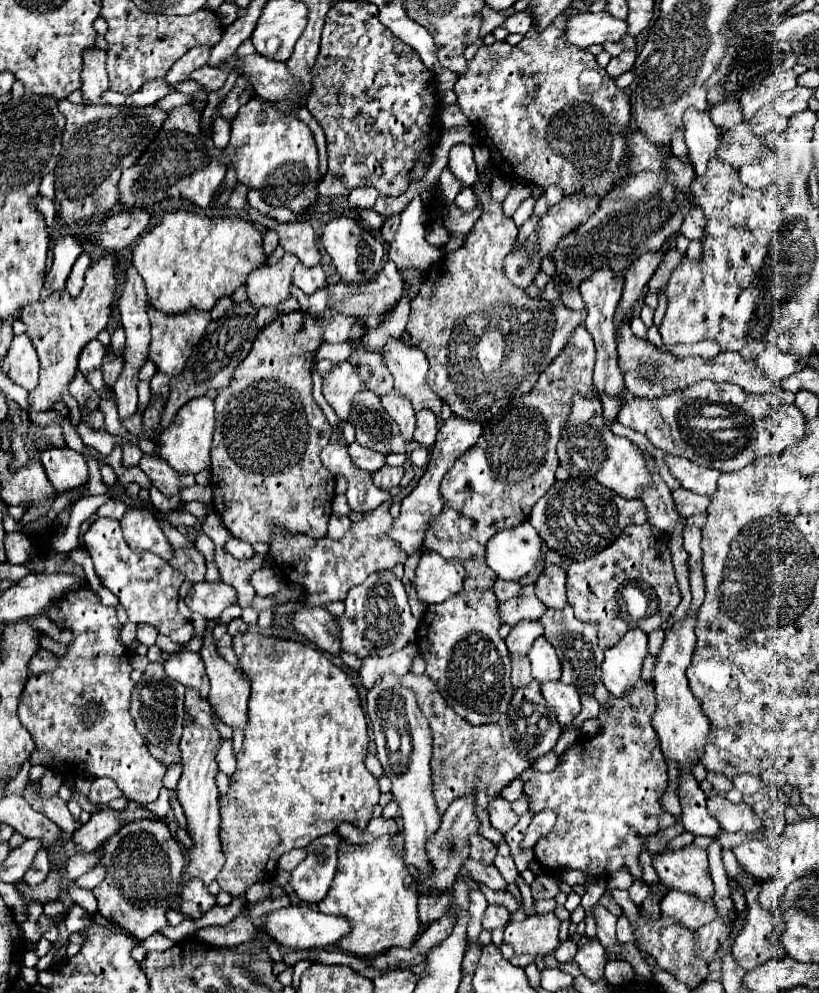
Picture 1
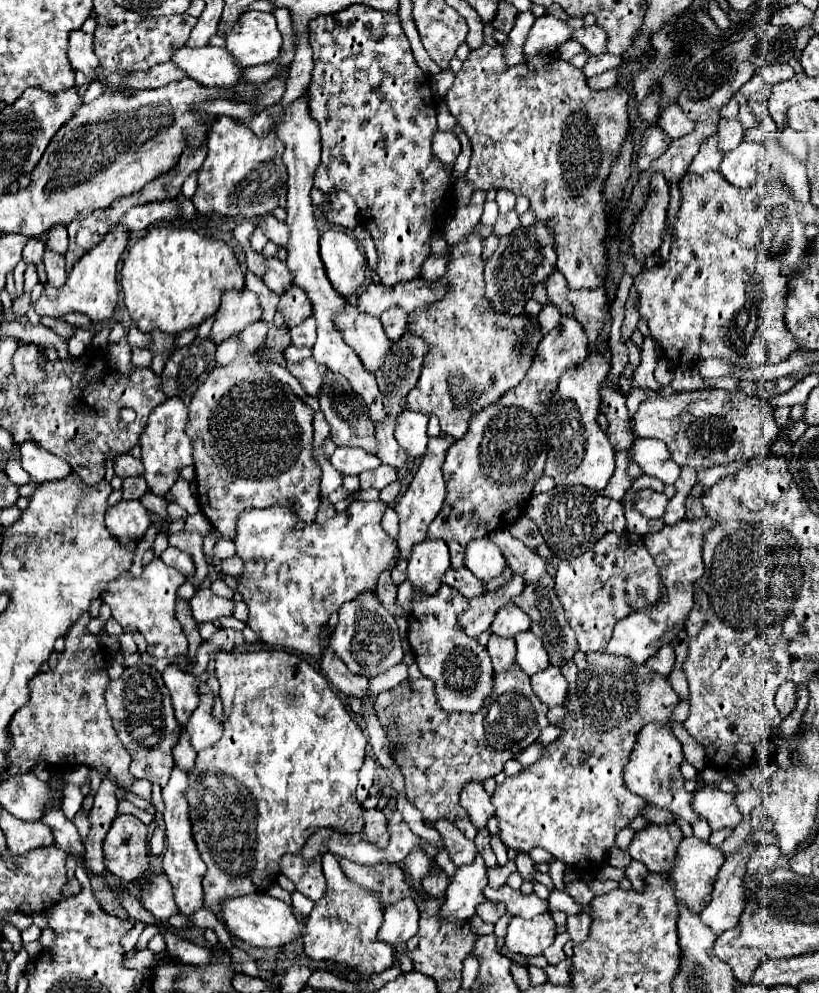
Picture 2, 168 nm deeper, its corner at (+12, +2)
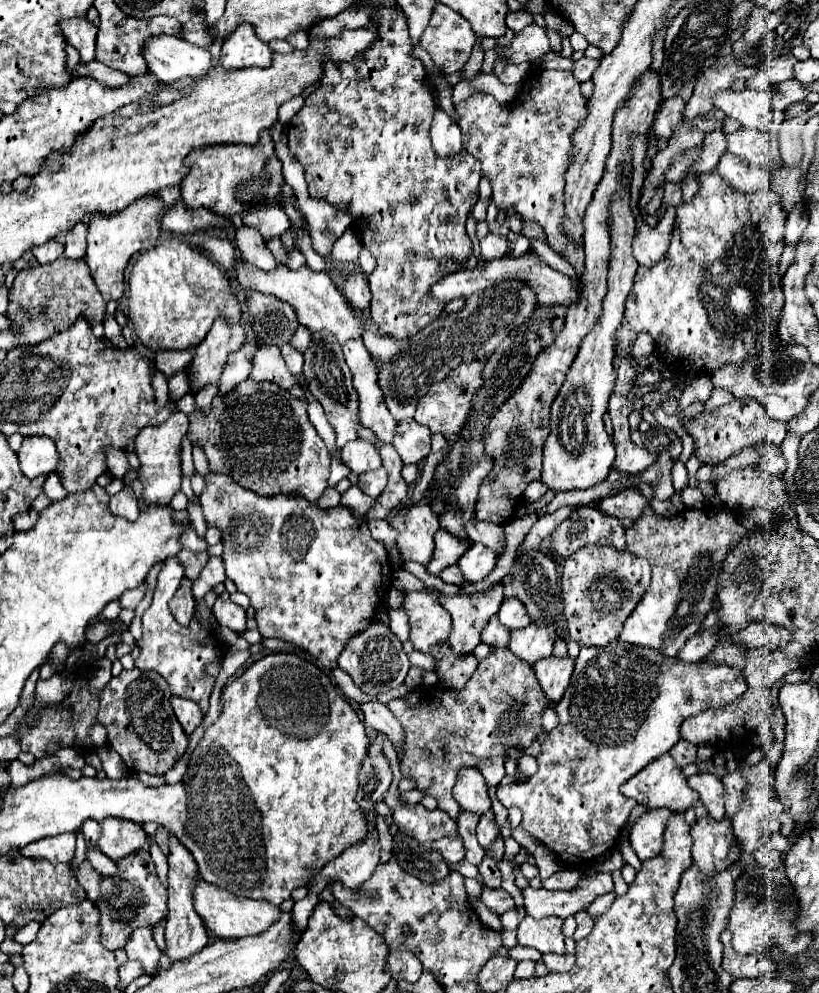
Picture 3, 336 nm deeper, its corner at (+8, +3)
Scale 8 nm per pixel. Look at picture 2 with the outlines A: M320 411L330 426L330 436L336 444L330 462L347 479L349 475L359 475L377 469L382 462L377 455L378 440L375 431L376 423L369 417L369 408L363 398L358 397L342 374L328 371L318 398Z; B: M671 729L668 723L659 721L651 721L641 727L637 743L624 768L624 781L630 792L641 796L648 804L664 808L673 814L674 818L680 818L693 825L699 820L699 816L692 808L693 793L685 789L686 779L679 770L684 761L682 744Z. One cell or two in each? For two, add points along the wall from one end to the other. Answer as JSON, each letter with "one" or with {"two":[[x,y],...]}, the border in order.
{"A":{"two":[[338,447],[358,446],[370,453],[376,454]]},"B":"one"}

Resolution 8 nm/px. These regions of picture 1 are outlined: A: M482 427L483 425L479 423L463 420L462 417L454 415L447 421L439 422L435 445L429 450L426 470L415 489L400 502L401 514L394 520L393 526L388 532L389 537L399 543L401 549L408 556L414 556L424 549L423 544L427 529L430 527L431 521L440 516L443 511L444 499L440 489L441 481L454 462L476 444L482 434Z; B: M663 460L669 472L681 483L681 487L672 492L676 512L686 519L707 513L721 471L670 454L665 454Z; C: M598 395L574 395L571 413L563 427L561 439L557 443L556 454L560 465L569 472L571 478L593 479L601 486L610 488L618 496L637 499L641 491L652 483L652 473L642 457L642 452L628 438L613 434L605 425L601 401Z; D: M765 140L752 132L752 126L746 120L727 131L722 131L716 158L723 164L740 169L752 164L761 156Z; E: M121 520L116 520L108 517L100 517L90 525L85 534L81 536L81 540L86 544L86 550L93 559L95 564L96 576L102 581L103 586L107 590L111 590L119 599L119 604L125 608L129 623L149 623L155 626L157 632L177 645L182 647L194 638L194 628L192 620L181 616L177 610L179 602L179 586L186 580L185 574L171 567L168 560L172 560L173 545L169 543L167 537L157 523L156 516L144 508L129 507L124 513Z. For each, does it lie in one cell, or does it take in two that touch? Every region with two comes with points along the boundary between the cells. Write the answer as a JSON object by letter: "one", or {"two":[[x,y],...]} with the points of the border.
{"A":"one","B":{"two":[[681,487],[695,493],[710,496]]},"C":"one","D":"one","E":{"two":[[118,520],[124,541],[130,547],[134,550],[150,551],[167,560]]}}

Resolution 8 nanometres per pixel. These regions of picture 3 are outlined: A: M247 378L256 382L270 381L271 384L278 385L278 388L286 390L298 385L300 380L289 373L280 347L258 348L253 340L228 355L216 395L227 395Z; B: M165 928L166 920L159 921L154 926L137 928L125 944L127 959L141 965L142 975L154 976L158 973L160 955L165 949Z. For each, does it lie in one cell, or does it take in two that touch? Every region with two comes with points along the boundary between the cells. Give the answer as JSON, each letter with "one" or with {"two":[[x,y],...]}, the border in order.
{"A":{"two":[[257,347],[252,354],[251,365],[247,372],[248,377]]},"B":{"two":[[153,926],[151,936],[162,953]]}}

